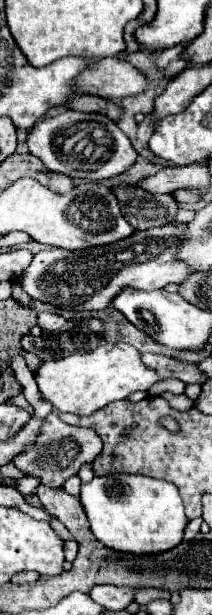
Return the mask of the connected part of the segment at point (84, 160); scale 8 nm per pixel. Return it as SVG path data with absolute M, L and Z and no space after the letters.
M69 108L53 118L37 122L27 136L27 146L29 152L37 156L49 170L93 182L115 178L127 172L129 166L137 160L135 148L113 120L103 114L85 114Z

